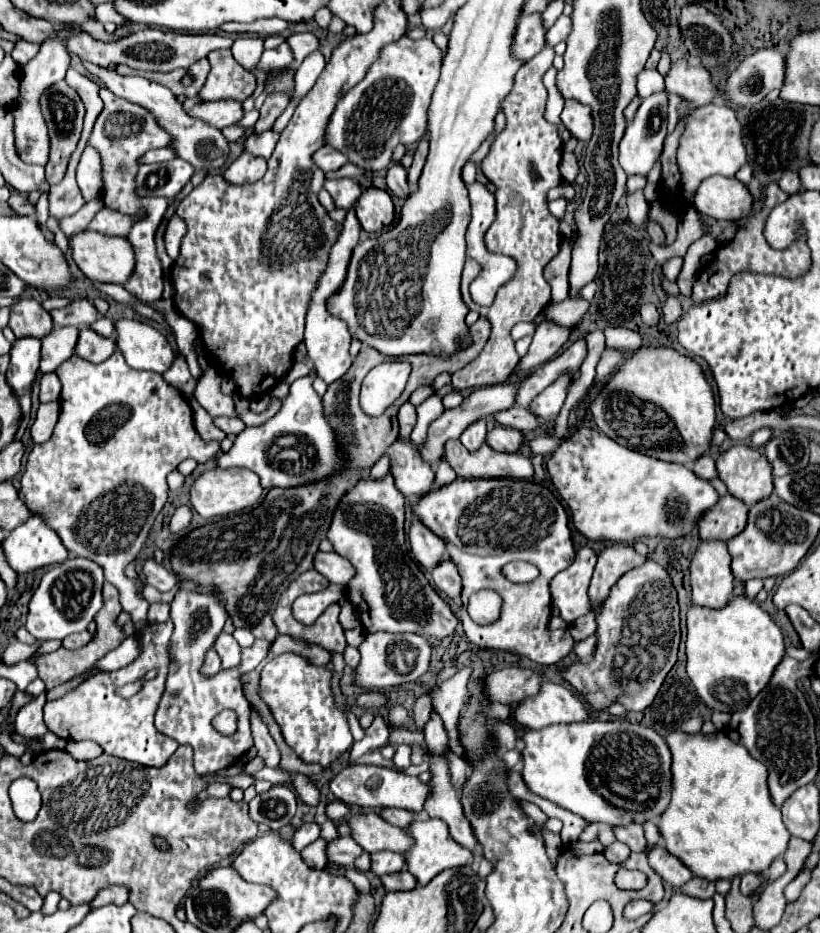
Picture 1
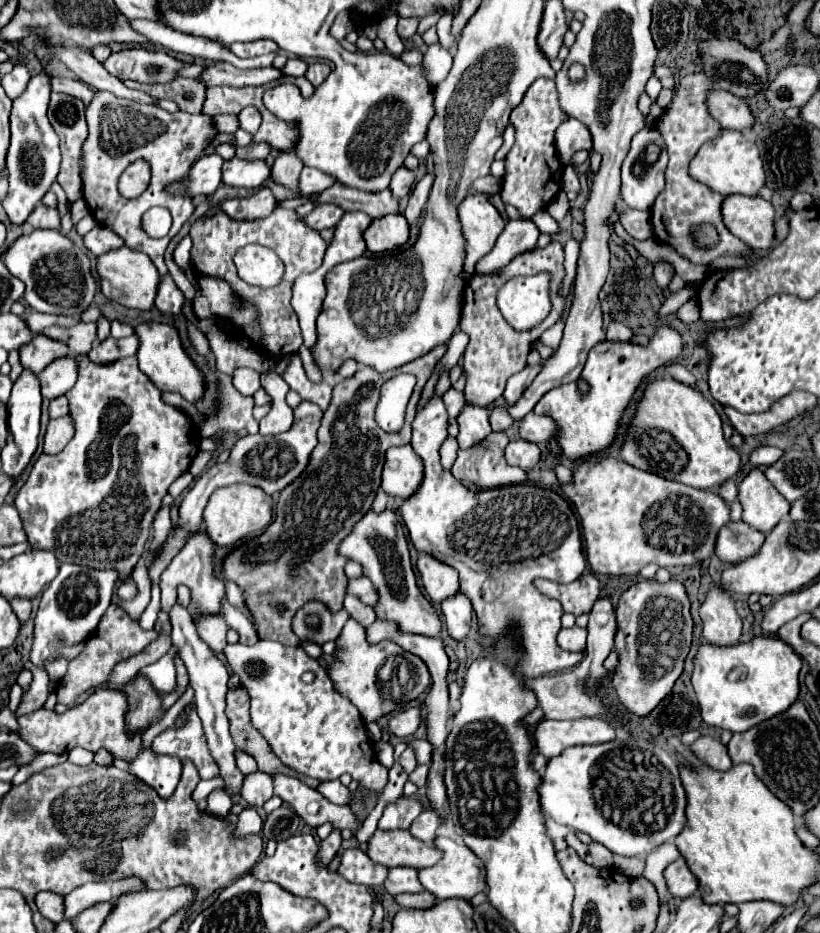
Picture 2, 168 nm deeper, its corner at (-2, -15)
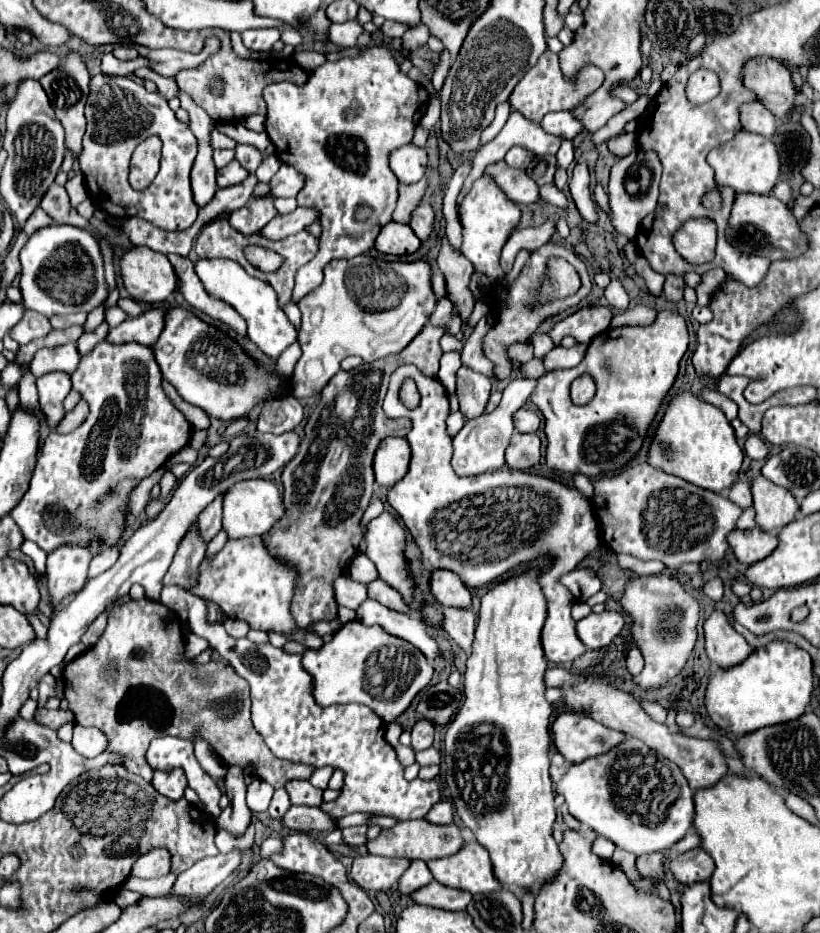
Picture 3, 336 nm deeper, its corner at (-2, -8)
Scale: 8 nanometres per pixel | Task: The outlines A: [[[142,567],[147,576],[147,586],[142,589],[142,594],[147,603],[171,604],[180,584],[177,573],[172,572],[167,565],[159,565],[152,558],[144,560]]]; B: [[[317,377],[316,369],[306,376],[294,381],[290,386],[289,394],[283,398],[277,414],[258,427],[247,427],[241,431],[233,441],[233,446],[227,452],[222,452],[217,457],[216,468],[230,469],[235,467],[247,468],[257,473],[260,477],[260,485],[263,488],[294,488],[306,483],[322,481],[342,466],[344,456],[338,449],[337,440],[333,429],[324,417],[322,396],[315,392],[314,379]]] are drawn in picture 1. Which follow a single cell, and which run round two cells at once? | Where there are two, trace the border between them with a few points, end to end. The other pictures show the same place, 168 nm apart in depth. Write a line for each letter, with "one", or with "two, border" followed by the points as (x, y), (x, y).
A: two, border (147, 586), (151, 585), (161, 591), (170, 591), (176, 587)
B: one

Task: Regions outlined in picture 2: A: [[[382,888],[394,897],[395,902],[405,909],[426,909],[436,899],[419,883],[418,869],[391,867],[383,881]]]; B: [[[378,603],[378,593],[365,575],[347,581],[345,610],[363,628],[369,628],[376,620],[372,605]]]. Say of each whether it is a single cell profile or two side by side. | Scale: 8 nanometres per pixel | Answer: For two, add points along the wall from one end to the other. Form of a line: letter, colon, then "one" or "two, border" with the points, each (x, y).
A: two, border (423, 890), (399, 893), (394, 897)
B: two, border (346, 595), (354, 595), (371, 606)

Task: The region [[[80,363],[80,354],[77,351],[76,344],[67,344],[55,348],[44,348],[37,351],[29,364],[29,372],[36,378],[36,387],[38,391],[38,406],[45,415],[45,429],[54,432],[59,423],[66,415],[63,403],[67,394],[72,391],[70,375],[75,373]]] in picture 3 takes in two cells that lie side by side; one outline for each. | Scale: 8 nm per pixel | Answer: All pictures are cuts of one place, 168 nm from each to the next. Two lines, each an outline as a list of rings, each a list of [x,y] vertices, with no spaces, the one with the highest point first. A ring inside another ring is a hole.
[[[67,344],[55,348],[44,348],[37,351],[29,364],[29,372],[35,378],[47,376],[47,373],[63,372],[72,375],[80,363],[80,354],[76,344]]]
[[[63,372],[47,373],[47,376],[36,378],[38,406],[45,415],[45,429],[54,432],[66,415],[63,403],[67,394],[72,391],[69,374]]]

